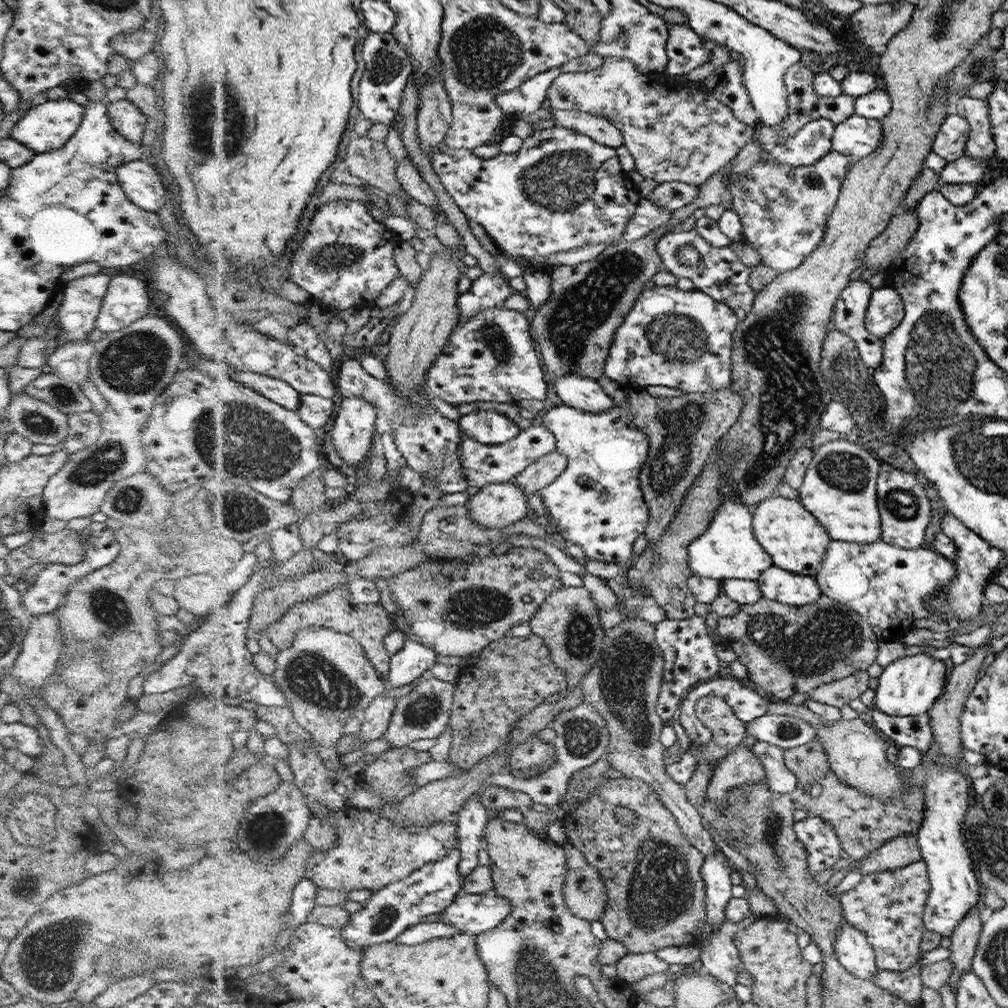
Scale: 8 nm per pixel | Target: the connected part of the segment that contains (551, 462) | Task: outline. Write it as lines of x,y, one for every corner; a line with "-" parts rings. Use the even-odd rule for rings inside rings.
554,450
553,453
546,454
544,457
537,458
532,465
527,466
524,472
517,474
512,479
513,482
521,485
525,493
532,494
539,492
545,486
556,480
567,465
567,459

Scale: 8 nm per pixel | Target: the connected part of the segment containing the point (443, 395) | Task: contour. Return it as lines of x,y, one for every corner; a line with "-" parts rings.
498,307
484,309
476,317
462,321
431,368
427,386
434,396
452,405
544,400
548,384
530,338
530,322
520,312

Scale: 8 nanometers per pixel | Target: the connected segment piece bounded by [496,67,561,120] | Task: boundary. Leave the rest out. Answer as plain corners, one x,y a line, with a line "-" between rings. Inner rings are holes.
560,67
535,74
518,88
513,88
496,97
497,105
504,114
515,114
517,120
526,118
541,109
542,102
547,98
547,92
552,81
560,74

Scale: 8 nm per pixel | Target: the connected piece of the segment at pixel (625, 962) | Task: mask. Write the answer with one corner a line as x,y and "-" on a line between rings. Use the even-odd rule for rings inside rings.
653,952
642,954
627,953
615,965
617,966
617,978
629,984
638,982
649,974
672,973
675,970
666,961
656,957

